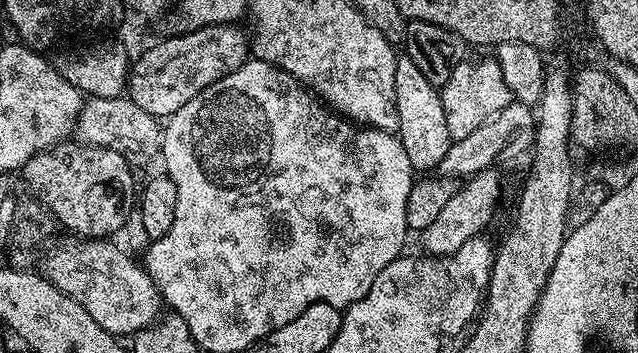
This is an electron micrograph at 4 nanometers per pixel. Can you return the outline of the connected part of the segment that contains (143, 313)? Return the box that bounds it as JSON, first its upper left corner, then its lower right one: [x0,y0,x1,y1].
[45,237,161,337]

